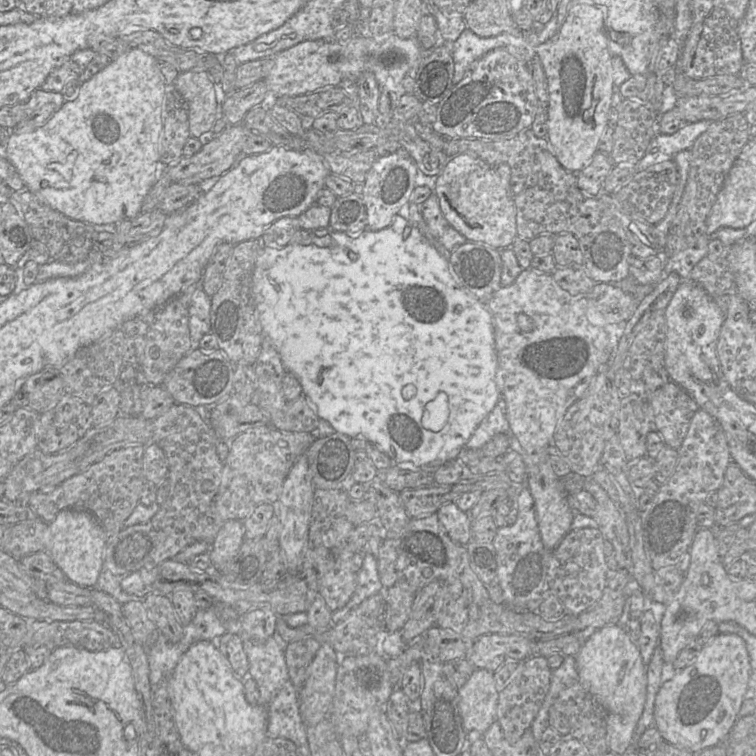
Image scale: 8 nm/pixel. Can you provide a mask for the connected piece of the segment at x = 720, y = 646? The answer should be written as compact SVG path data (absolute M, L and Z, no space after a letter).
M719 633L708 641L695 661L664 682L656 696L655 727L665 741L699 753L725 742L748 688L751 665L746 643L737 634Z

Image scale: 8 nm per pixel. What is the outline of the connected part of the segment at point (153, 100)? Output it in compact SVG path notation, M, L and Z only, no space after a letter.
M128 49L90 80L81 83L76 98L66 101L45 124L24 133L11 131L11 134L7 137L6 158L15 167L29 191L71 219L91 225L119 224L124 220L134 219L141 213L141 206L157 179L158 170L161 169L162 165L160 162L160 148L163 132L162 109L166 85L158 60L155 57L140 49Z

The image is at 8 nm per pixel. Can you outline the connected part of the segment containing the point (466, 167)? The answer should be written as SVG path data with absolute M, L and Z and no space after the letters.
M464 153L449 158L443 171L436 177L434 193L445 219L467 241L485 243L501 250L511 248L517 237L516 207L510 179L507 164L490 165Z

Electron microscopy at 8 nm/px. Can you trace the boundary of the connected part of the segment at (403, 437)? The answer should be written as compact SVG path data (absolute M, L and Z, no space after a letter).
M399 214L388 227L377 231L366 229L356 238L329 227L301 228L282 248L261 246L252 273L252 297L258 320L264 337L279 353L285 369L297 377L303 395L313 404L317 416L329 422L335 432L350 438L360 437L375 444L400 468L421 470L454 460L475 429L500 401L500 390L497 385L498 357L492 314L485 302L475 298L459 283L443 250Z

